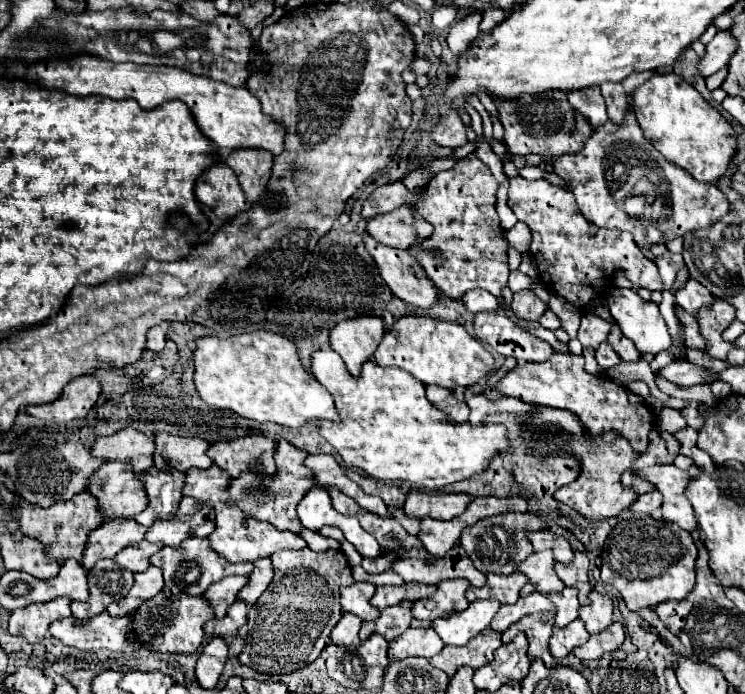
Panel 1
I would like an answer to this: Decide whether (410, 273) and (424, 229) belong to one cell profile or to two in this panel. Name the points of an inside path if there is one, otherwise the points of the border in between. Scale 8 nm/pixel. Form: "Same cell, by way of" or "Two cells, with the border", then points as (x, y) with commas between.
Two cells, with the border (366, 230), (371, 234), (371, 237), (374, 237), (377, 241), (379, 241), (379, 243), (382, 243), (387, 247), (408, 250)

